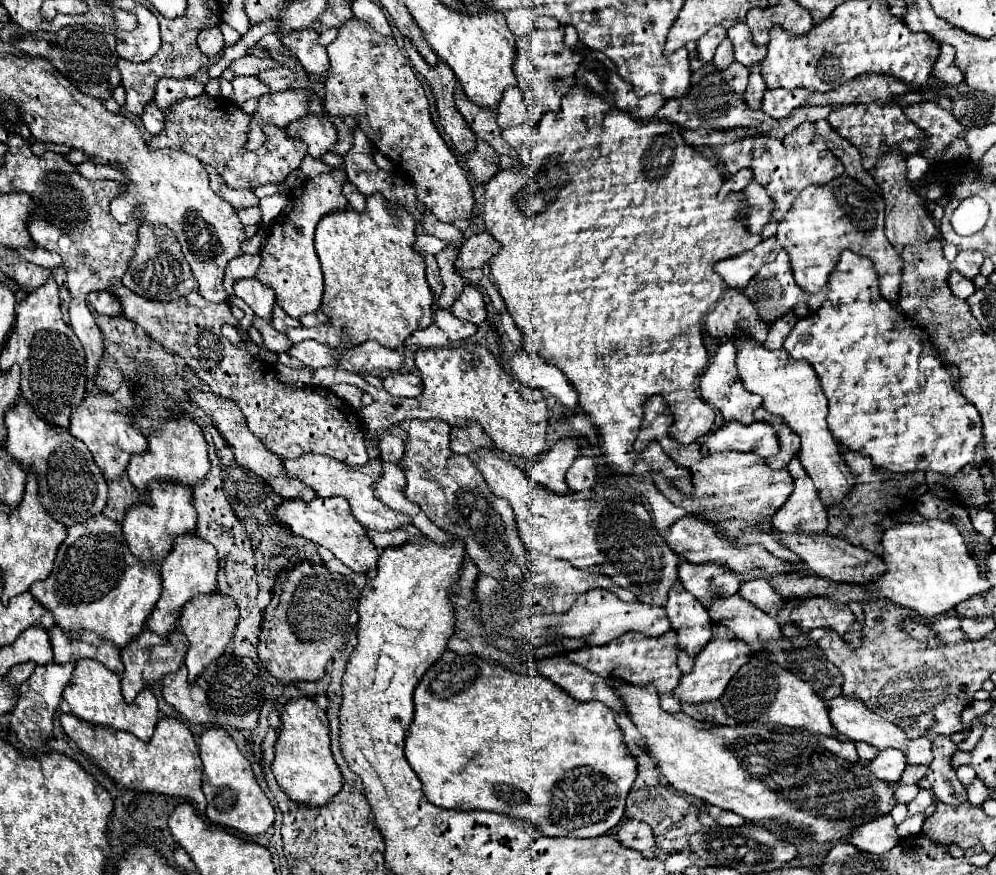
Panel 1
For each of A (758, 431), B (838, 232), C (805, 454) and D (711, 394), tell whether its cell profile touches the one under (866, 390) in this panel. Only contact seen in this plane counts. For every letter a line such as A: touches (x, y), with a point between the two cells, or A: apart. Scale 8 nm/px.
A: apart
B: touches (838, 261)
C: touches (822, 392)
D: apart

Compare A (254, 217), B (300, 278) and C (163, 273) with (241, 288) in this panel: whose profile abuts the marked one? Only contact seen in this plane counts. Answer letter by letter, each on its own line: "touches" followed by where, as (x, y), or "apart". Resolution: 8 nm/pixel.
A: apart
B: touches (267, 285)
C: apart

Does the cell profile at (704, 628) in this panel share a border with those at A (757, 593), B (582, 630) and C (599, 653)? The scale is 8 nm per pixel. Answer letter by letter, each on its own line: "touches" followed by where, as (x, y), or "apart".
A: apart
B: touches (667, 617)
C: touches (677, 636)

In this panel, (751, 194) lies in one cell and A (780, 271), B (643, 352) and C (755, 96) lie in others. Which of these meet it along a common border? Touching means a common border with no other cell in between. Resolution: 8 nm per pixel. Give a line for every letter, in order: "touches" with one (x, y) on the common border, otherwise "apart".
A: apart
B: touches (745, 215)
C: apart

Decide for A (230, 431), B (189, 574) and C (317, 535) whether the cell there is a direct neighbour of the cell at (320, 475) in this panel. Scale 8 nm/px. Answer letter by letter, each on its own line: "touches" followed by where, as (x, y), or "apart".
A: touches (298, 478)
B: apart
C: touches (348, 504)

